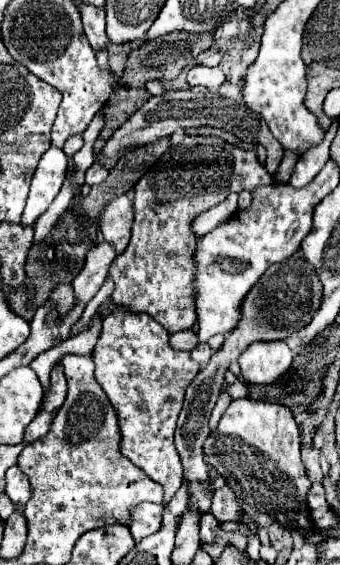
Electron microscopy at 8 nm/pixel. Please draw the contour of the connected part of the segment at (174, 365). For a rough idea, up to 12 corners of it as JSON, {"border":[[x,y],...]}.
{"border":[[116,308],[92,352],[122,456],[182,486],[174,430],[200,370],[152,316]]}

